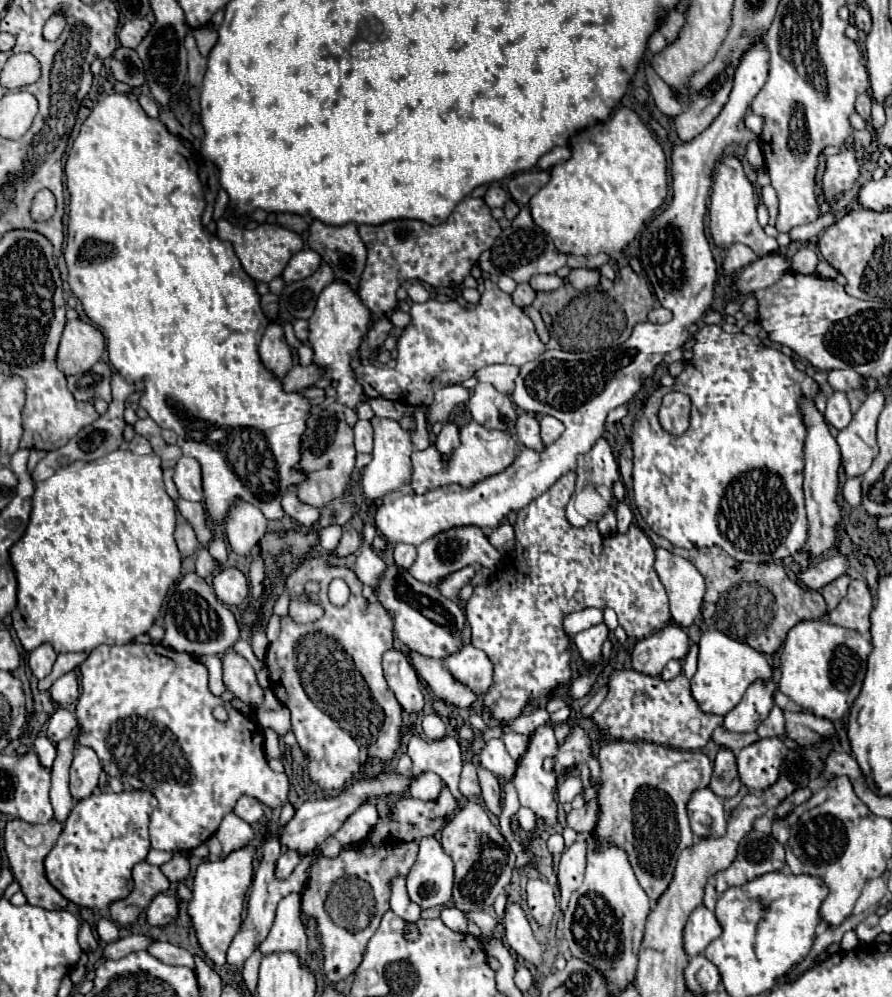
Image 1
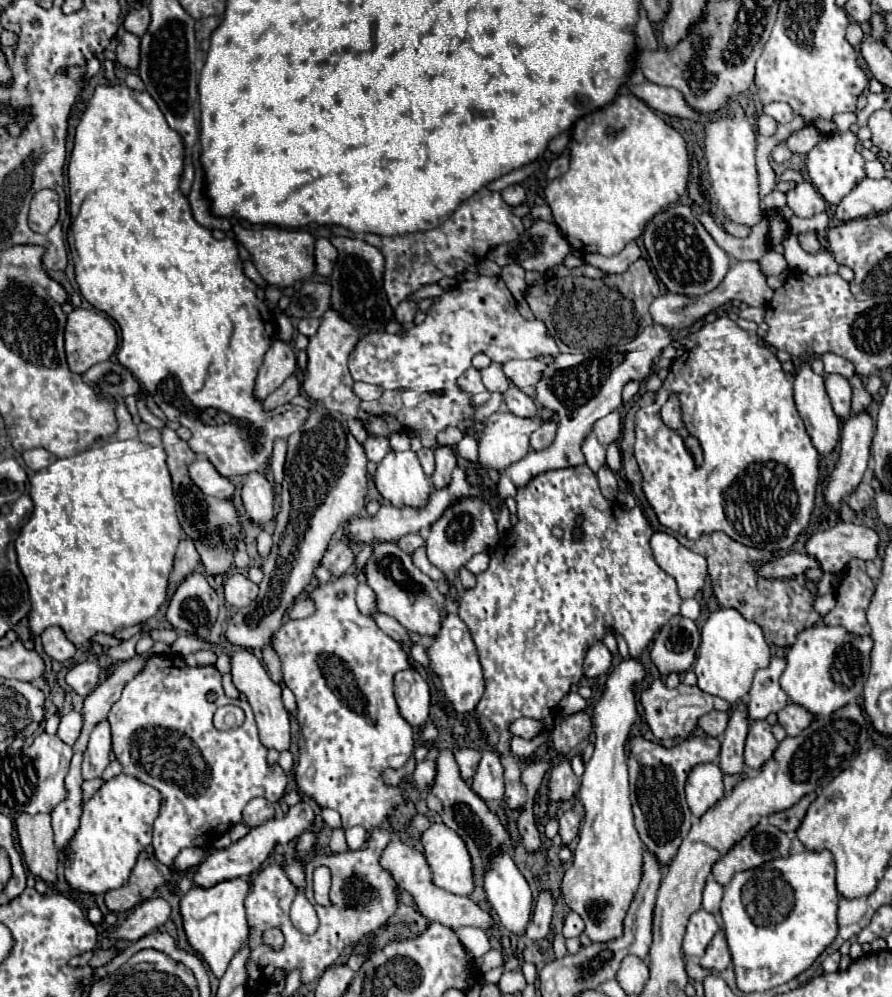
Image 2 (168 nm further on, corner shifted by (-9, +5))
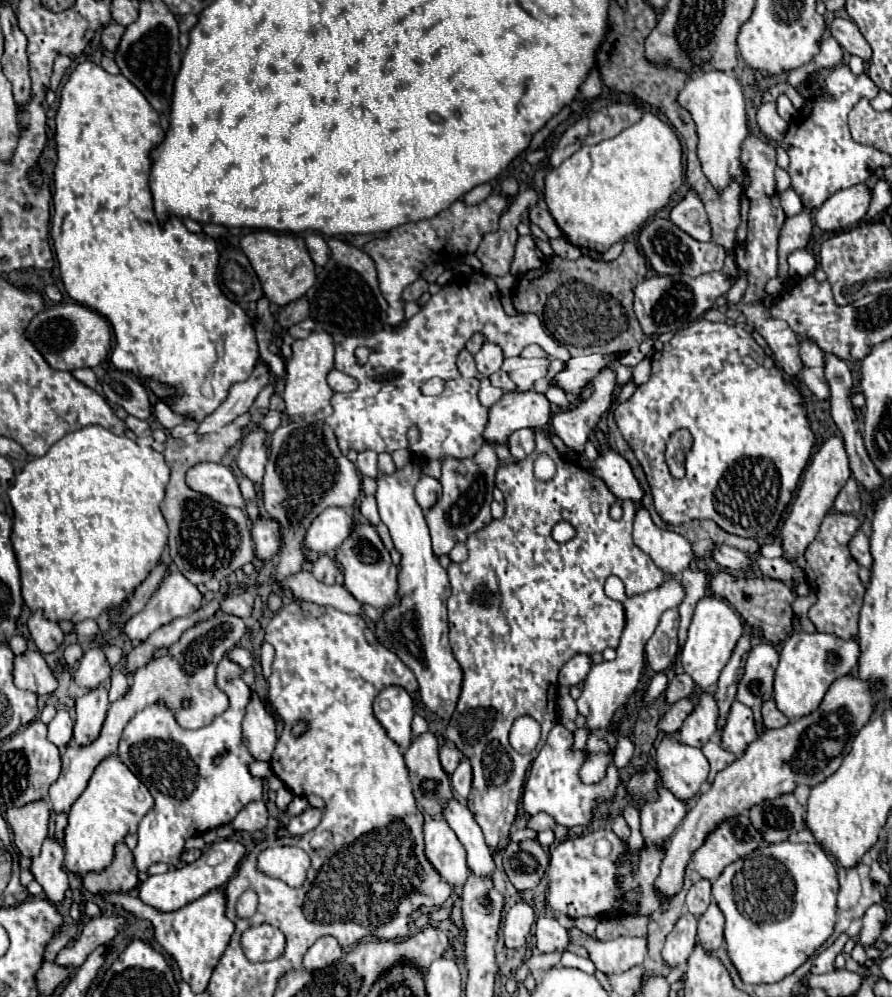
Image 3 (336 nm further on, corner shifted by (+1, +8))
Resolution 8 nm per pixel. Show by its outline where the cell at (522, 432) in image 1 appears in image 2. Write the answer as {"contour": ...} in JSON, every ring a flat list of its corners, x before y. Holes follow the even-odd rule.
{"contour":[[516,386,508,388,508,392,504,394,504,402,506,402,508,410,520,418,538,418,540,416,536,402,530,396,522,394]]}

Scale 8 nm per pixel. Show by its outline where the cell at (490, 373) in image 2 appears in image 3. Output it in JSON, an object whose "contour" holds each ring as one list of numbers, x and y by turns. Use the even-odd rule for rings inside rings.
{"contour":[[484,343,482,349,474,355,474,359,476,359,480,375,490,377,494,371,498,371,502,367,504,353,502,353,502,349,496,343]]}

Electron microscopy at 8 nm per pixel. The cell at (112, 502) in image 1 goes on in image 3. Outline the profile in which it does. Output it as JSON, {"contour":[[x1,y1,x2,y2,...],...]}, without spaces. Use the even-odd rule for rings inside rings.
{"contour":[[88,425,84,429,68,433,66,437,56,441,48,449,46,455,28,461,24,465,24,469,14,477,14,483,8,489,8,497,10,497,12,509,14,509,14,525,12,525,12,537,10,539,12,539,12,545,14,545,14,551,16,551,18,567,20,567,22,597,24,597,24,603,30,607,30,611,42,609,44,617,50,619,50,621,68,619,68,621,76,623,76,621,84,621,84,619,98,619,98,615,102,611,118,609,134,593,134,589,146,579,146,575,156,567,156,563,160,561,160,555,166,547,168,527,166,527,164,515,160,511,160,505,164,501,164,487,168,483,168,473,170,473,170,469,168,469,162,453,154,451,148,445,138,445,134,439,118,437,118,435,114,435,108,429,98,427,98,425]]}

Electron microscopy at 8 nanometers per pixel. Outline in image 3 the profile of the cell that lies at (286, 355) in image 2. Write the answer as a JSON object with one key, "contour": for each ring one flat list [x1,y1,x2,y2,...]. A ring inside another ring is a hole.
{"contour":[[258,363,254,367,252,375,242,383,234,383,228,391,226,401,222,401,214,413,210,413,204,421,198,423,196,433,206,435,210,431,218,431,218,429,230,425,236,417,244,415,252,407,256,395,266,385,268,385,268,367,264,363]]}

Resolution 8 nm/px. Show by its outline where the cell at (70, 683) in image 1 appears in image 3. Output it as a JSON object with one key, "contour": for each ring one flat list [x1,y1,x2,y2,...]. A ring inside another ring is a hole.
{"contour":[[102,647,88,649,84,653,84,657,80,659,78,669,74,673,76,685,80,685,84,689,92,689,92,687,98,687,100,683,104,683,108,677,110,677,110,665,106,661]]}

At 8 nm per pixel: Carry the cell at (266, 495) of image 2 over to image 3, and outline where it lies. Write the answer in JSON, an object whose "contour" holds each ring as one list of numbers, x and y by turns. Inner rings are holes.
{"contour":[[254,425,254,429,242,439,242,447,236,461,240,471,254,483,262,483,264,477,264,467,268,459,266,443,268,443,268,431,264,431,258,425]]}

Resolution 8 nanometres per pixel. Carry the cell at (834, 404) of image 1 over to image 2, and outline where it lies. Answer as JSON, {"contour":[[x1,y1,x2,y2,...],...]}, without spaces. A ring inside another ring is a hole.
{"contour":[[828,374,826,380,824,380,824,384,826,384,826,392,828,392,830,400,832,400,834,414,838,418,842,418,842,420,848,418,852,414,852,410,850,410,852,388,850,388,848,380,842,378,842,376,838,376,838,374]]}

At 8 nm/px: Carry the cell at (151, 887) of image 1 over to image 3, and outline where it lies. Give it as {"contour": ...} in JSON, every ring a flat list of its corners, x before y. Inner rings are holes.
{"contour":[[118,843,114,847,114,861,102,871,88,871,82,875,82,885,94,895,102,889,128,893,138,887,138,869,132,851,124,843]]}

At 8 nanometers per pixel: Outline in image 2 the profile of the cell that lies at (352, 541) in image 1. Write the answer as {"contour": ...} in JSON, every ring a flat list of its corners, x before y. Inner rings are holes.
{"contour":[[342,538,342,540,338,540,332,548,328,548,328,550,324,552,320,564,322,564,324,568,328,568,332,576,342,576,342,574,346,574,346,570,350,570,350,566,354,564,354,552,352,552,350,544,344,542,344,538]]}

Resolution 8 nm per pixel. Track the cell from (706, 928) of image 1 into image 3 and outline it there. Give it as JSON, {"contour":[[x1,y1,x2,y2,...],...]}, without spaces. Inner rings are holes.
{"contour":[[692,913,680,915,674,929,668,933,662,949,662,959,668,967,684,967,696,945,696,917]]}

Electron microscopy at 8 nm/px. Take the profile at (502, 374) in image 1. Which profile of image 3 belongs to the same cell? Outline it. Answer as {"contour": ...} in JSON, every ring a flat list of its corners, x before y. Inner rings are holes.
{"contour":[[510,357,510,359,504,359,502,369,510,375,510,379,516,383,520,391,526,391,534,385,534,381,538,381,548,373,548,365,550,365,550,359,544,359,544,357,542,359]]}

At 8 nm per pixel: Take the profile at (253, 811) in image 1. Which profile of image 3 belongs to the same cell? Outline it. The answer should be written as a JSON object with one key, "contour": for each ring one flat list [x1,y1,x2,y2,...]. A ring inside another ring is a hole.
{"contour":[[254,801,250,805,246,805,230,823,232,829,236,831,248,831,248,833,254,833,254,831,262,831,266,827,266,821,268,821,268,811,266,811,266,805,262,801]]}

